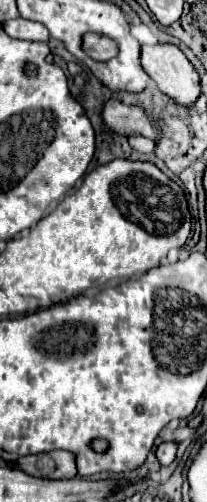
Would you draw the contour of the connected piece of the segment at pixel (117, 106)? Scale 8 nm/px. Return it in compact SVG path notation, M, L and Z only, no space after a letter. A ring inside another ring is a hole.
M108 99L102 109L104 125L118 135L142 135L152 141L160 139L162 133L152 125L148 113L138 105L122 105L120 99Z

